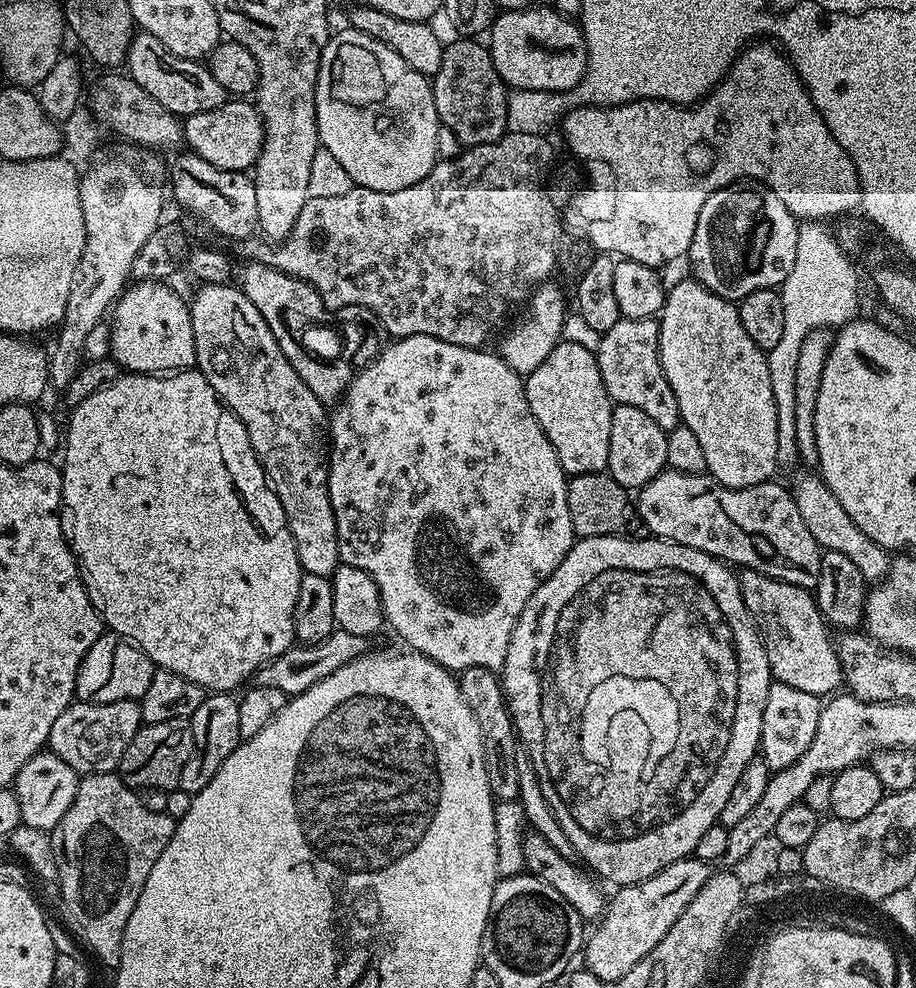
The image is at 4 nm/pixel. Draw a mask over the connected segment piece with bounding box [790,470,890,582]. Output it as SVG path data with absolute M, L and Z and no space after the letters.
M804 470L804 473L790 484L790 491L798 506L798 514L802 514L802 522L806 522L806 530L814 534L816 543L821 549L846 554L846 558L850 558L850 562L854 562L854 566L862 570L862 578L865 582L883 580L890 563L889 549L878 546L878 542L866 538L866 534L862 534L858 526L854 526L854 518L850 518L846 510L842 510L842 502L834 498L832 491L826 487L815 471Z

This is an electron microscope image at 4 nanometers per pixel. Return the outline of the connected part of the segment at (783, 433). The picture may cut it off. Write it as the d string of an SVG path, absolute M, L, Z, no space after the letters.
M819 221L800 224L793 269L778 289L782 298L782 314L785 315L782 337L766 355L777 415L778 445L775 458L781 469L799 463L795 441L795 371L806 334L825 327L839 329L860 314L860 284L856 268L851 262L852 258L837 242L835 233L827 228Z

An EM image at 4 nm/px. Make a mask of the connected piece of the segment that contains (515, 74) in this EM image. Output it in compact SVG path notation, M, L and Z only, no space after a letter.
M537 6L535 8L514 8L501 11L492 22L491 36L492 61L509 89L521 88L535 92L567 94L575 84L583 80L584 71L588 69L588 47L579 23L575 19L569 18L565 13L556 11L555 8Z

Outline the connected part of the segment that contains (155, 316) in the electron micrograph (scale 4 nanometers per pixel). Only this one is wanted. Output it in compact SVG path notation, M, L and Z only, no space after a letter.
M142 280L124 289L110 312L111 359L128 374L171 374L196 368L192 309L168 282Z

